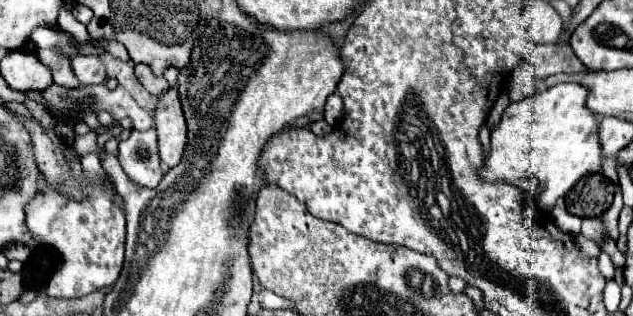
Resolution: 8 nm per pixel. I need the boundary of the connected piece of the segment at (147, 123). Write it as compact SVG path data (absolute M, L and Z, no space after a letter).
M52 84L48 86L46 90L40 90L38 92L42 102L46 104L46 110L54 116L54 118L66 118L70 120L72 124L80 122L84 118L86 112L92 112L92 114L98 114L98 112L110 112L118 122L120 120L130 120L132 122L132 128L136 130L148 130L152 128L152 118L150 114L140 108L134 98L122 88L118 86L116 90L108 90L104 84L98 84L98 86L80 86L80 88L66 88L66 86L58 86L58 84Z

